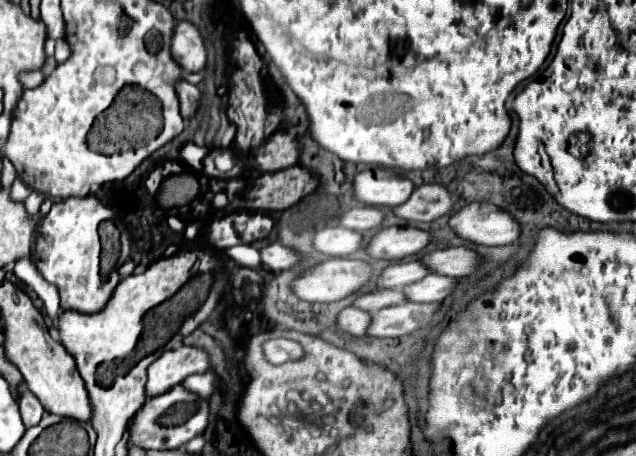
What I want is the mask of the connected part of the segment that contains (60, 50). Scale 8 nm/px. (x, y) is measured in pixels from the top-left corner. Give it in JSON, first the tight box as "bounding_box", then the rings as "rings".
{"bounding_box":[54,40,71,63],"rings":[[[56,40],[54,58],[58,63],[66,61],[71,56],[70,47],[66,40]]]}

